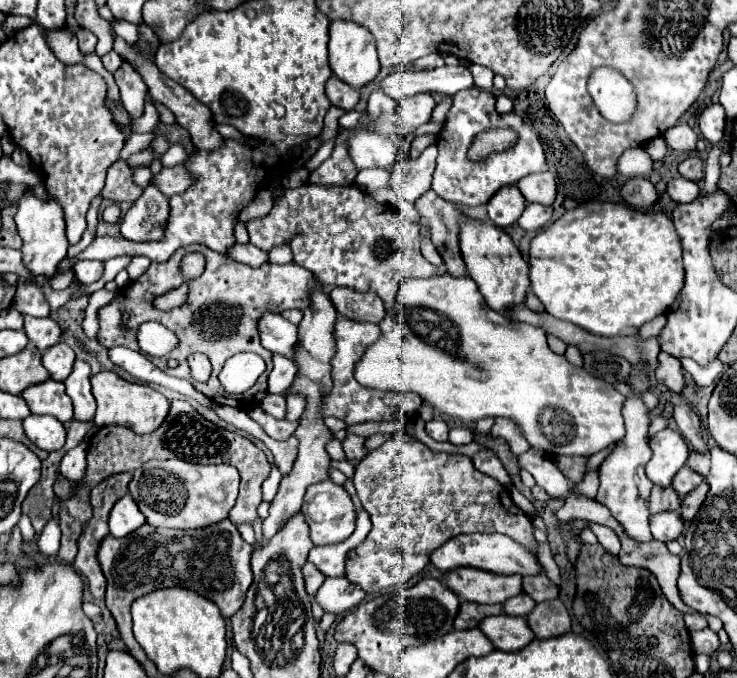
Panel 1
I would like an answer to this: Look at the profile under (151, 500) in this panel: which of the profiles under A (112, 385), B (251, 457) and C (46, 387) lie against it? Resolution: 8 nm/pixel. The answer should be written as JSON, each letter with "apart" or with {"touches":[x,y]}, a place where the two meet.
{"A":"apart","B":{"touches":[202,464]},"C":"apart"}

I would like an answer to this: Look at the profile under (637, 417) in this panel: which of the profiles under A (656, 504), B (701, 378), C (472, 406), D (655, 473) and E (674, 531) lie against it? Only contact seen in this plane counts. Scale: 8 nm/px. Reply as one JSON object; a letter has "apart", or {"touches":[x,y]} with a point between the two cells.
{"A":{"touches":[648,499]},"B":"apart","C":{"touches":[623,421]},"D":{"touches":[647,462]},"E":{"touches":[649,527]}}

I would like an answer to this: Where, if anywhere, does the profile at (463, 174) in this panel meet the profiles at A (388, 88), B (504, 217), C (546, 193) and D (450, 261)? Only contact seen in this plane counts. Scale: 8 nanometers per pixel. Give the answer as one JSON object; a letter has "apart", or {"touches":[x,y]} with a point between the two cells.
{"A":{"touches":[462,90]},"B":{"touches":[499,189]},"C":{"touches":[530,173]},"D":{"touches":[442,197]}}

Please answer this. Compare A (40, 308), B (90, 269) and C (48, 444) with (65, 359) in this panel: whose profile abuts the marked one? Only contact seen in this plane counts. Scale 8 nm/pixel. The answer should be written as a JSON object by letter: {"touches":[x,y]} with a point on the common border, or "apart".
{"A":"apart","B":"apart","C":"apart"}

